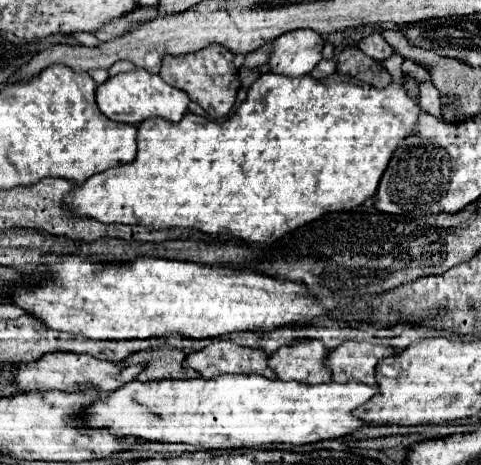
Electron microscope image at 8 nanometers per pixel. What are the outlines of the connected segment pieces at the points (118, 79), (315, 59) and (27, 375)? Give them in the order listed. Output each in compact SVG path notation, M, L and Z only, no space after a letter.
M145 69L119 73L97 87L97 105L101 113L111 121L123 121L131 125L137 125L149 117L163 117L171 123L179 123L181 117L187 113L189 101L191 99L187 93L167 85L159 75L153 75Z
M311 29L285 33L277 41L273 41L269 67L273 73L289 77L307 75L321 61L323 47L325 39Z
M53 351L45 353L39 361L21 363L15 367L13 383L19 391L65 391L65 393L79 393L87 389L99 389L99 391L115 391L121 385L125 385L125 371L117 363L111 361L99 361L91 355L79 355L79 353L65 353L65 351Z

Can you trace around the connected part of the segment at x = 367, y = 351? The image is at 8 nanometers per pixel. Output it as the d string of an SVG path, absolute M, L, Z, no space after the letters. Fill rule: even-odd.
M345 341L343 345L331 349L325 357L325 365L331 371L331 381L349 383L359 381L365 385L375 385L375 363L393 349L383 345Z

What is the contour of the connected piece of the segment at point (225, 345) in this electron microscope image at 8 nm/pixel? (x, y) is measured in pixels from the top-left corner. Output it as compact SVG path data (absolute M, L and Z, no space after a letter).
M215 339L215 343L205 347L203 351L187 355L183 365L195 369L203 379L225 373L263 375L267 379L273 379L273 371L267 367L265 351L241 347L229 339Z

